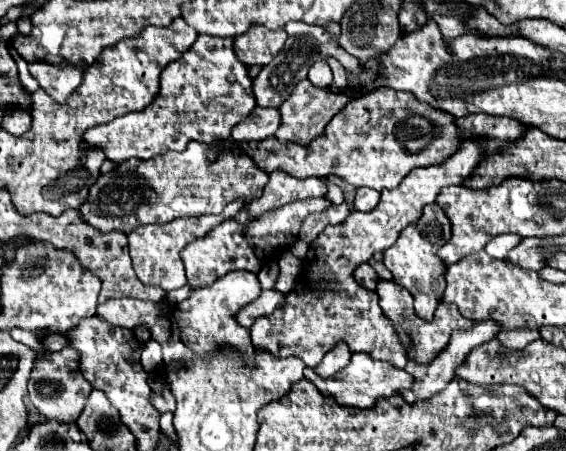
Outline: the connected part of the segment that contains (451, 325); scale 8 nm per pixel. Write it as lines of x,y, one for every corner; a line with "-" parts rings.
379,281
377,285
377,295
379,295
379,303
383,313
391,319
401,343
407,349
407,355
419,363
427,363
431,361
447,343
449,343
449,335
453,329
469,329
473,325
473,321
465,319
459,309
455,309
455,305
447,305
441,303
439,309
435,311
435,319
431,323
419,319
413,311
413,297
411,293
407,293
407,289
403,289
401,285
395,285
395,281

